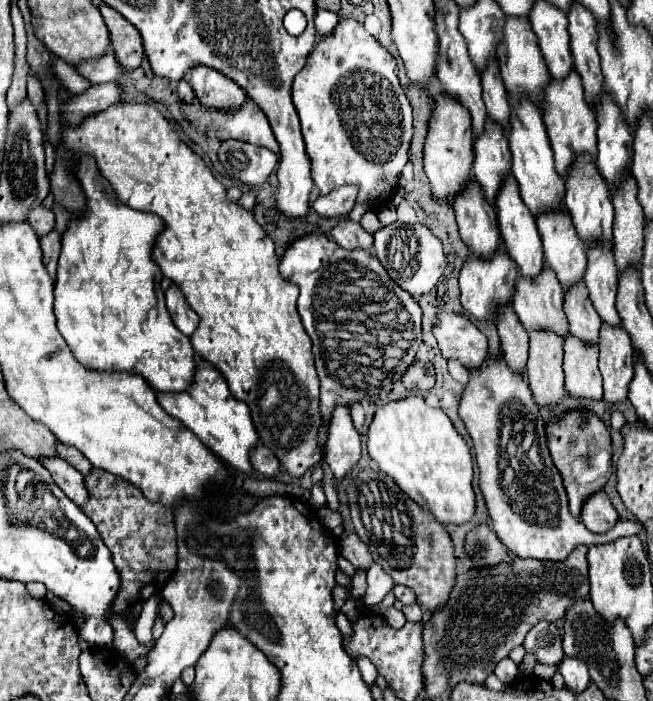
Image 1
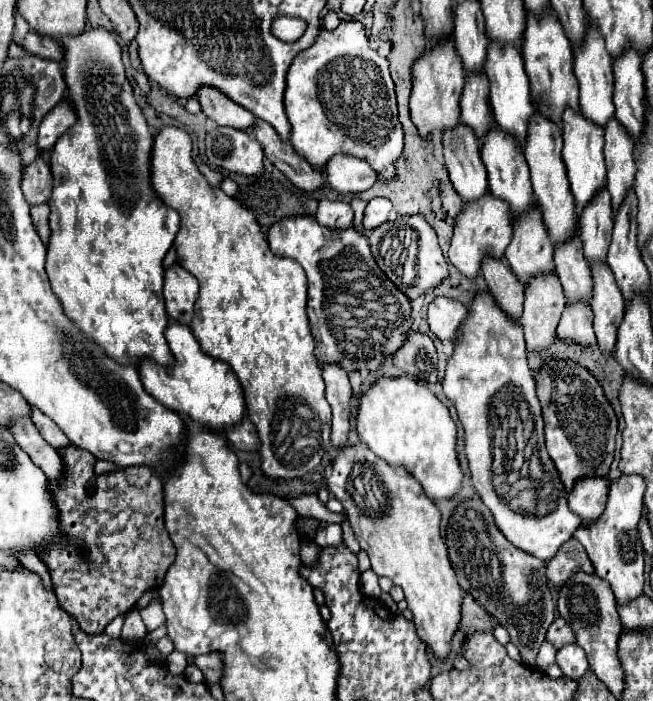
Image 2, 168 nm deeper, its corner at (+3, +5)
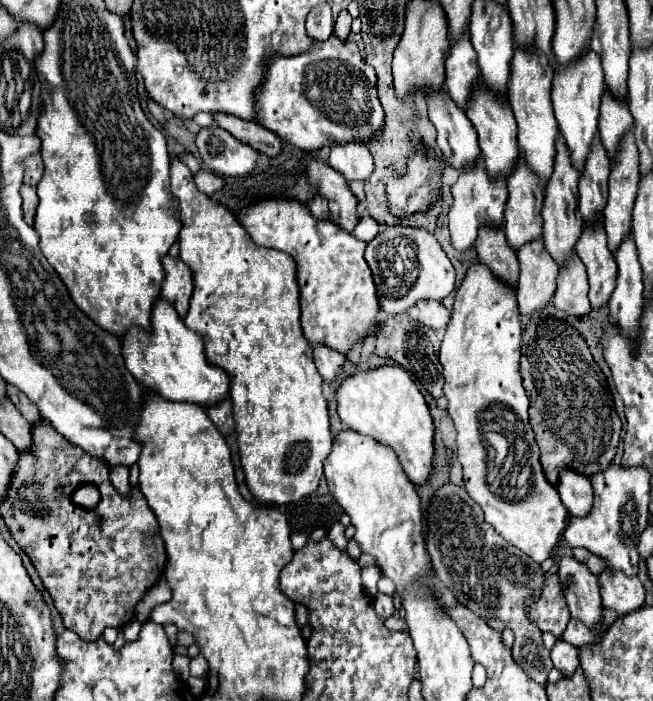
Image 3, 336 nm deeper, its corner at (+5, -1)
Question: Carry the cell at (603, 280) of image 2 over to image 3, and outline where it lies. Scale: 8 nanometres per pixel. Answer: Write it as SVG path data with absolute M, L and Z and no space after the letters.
M602 222L600 224L592 224L592 228L588 228L588 224L584 224L584 232L580 234L580 240L576 244L576 254L582 258L582 262L586 264L588 270L588 282L590 282L590 302L594 308L604 306L610 300L610 294L616 288L616 260L614 254L608 248L608 240L606 240L606 232Z

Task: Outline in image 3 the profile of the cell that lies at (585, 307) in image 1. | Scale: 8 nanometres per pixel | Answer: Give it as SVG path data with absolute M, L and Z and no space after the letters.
M560 134L556 136L556 164L552 170L552 176L544 188L544 208L542 208L542 220L544 220L544 244L548 252L554 256L558 264L562 264L574 250L576 240L582 234L582 220L578 212L578 172L572 168L572 162L568 160L568 152L564 152L564 140L560 140Z

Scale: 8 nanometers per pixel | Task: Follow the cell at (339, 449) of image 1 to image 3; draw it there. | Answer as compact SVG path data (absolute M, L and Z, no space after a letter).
M314 344L314 362L326 384L330 384L330 380L336 378L344 360L346 356L342 352L336 352L334 348L328 348L326 344Z

